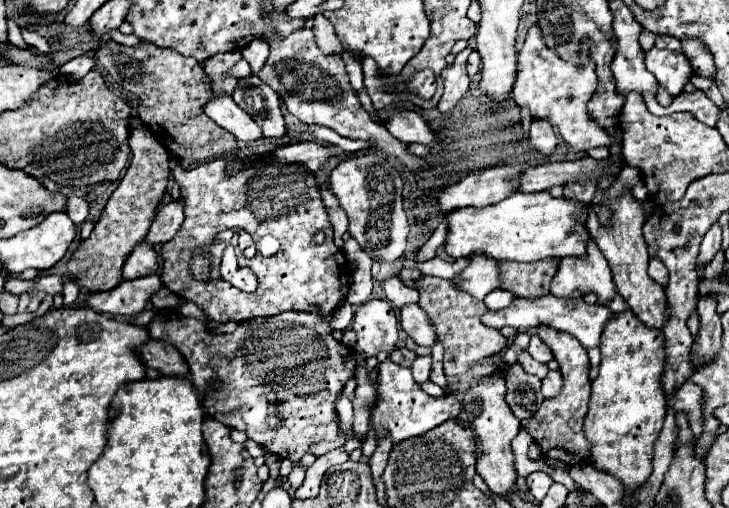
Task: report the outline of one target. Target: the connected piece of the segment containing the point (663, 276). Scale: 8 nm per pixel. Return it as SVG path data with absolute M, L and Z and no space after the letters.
M650 257L648 275L650 275L656 283L660 283L662 287L666 287L666 285L668 285L668 269L666 269L666 267L664 267L664 263L662 263L660 259L656 259L656 257Z

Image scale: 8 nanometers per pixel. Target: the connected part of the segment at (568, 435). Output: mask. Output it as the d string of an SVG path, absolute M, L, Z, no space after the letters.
M538 327L536 331L544 343L554 353L554 359L560 365L560 373L564 377L564 385L558 395L546 399L542 407L538 409L532 419L520 421L520 427L530 433L530 437L542 447L544 455L548 459L562 461L566 465L578 465L586 463L590 459L590 441L584 437L584 417L588 413L588 401L590 401L590 361L586 355L586 349L580 347L580 341L572 335L564 335L562 331L548 331L548 327Z

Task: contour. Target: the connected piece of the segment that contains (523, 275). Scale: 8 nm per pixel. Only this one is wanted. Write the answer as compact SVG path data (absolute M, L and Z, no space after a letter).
M556 257L540 259L534 263L500 263L500 285L498 289L510 291L514 295L524 295L524 297L540 297L550 293L550 281L558 271L558 261Z

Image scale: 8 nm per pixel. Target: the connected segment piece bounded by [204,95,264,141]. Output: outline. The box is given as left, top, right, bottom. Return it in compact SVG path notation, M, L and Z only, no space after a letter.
M230 95L212 97L208 101L208 105L204 107L204 113L214 123L218 123L222 129L226 129L228 133L232 133L240 141L258 141L258 139L264 137L262 129L256 125L256 121L246 111L242 111L230 99Z

